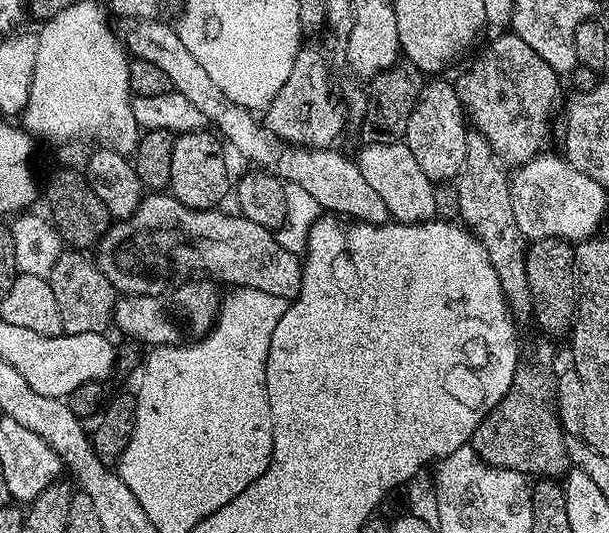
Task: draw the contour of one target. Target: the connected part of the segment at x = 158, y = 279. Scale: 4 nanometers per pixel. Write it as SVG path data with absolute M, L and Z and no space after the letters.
M149 192L131 216L114 221L109 231L101 237L95 247L97 267L111 280L111 284L122 295L148 294L160 295L168 291L169 277L178 274L178 279L189 280L194 276L204 276L214 283L226 282L229 288L255 288L259 292L271 292L292 300L301 287L301 263L298 255L291 253L279 244L276 233L265 226L242 218L240 213L224 214L224 209L196 210L187 208L169 192Z

